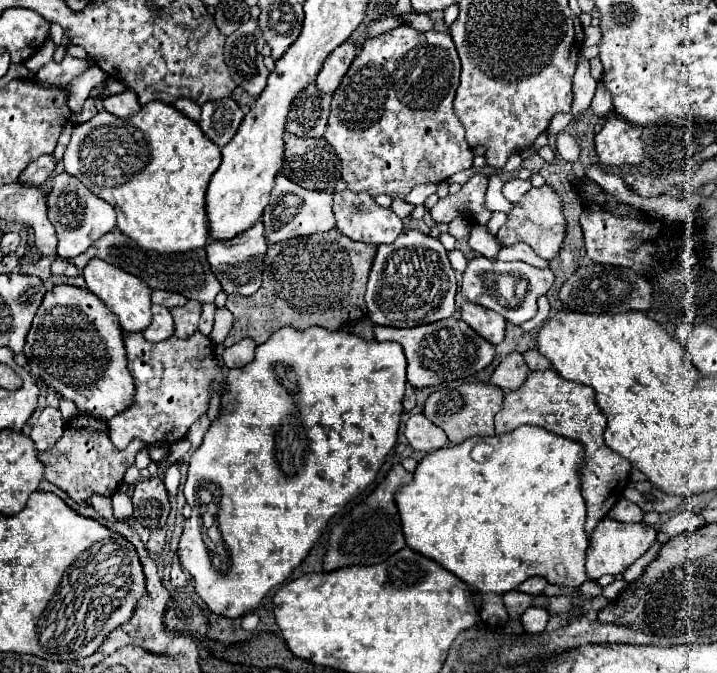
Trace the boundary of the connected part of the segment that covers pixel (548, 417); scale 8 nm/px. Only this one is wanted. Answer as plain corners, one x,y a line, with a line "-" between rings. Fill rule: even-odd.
554,368
544,372
530,372
528,380
518,390
506,392
504,408
496,414
494,424
498,436
512,432
522,424
538,424
548,432
570,438
584,446
584,466
580,466
580,482
582,482
582,496
586,500
588,534
608,514
614,502
622,498
632,466
626,458
622,458
620,454
616,454
604,444
602,434
606,428
606,416
600,412
592,388
562,378

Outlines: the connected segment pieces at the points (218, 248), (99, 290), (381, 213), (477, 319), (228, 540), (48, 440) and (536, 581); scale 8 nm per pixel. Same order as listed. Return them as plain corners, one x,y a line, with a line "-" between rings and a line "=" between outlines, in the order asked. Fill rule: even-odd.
262,222
254,224
254,228
234,236
228,242
220,242
220,240
212,240
206,246
208,252
208,260
212,266
212,272
216,274
216,278
222,284
222,290
226,294
242,294
242,296
252,296
262,282
262,264
264,264
264,254
266,254
268,246
266,246
266,238
264,238
264,226
=
92,258
88,262
88,266
84,268
84,278
86,278
86,288
96,294
110,312
114,312
120,320
120,326
124,332
140,332
146,330
146,326
152,322
152,312
150,312
150,286
146,286
146,282
142,282
140,278
134,278
132,274
102,262
100,258
=
344,188
342,192
334,192
334,218
336,218
336,228
346,234
348,238
356,240
356,242
366,242
366,244
392,244
404,224
402,218
398,218
394,214
392,208
382,208
374,202
374,198
366,192
358,192
354,194
350,188
=
464,302
460,310
462,310
462,320
466,324
470,324
488,342
492,342
496,346
504,340
506,320
498,312
488,310
484,306
478,306
478,304
470,304
470,302
=
280,328
264,344
256,348
256,358
250,364
228,370
226,390
222,392
222,402
220,402
220,414
206,430
202,444
190,456
188,476
182,492
186,496
186,502
192,506
192,518
186,520
184,532
178,544
178,558
182,568
192,574
196,594
208,604
208,608
214,614
220,614
226,618
240,618
252,608
256,608
260,600
274,586
280,586
282,582
286,582
292,570
306,558
306,554
316,544
322,530
326,528
326,522
376,478
386,454
396,444
404,386
406,386
406,356
398,342
376,342
376,340
368,342
352,332
346,332
346,330
330,332
326,328
308,328
308,330
-
212,526
218,530
218,536
210,532
=
47,407
40,414
38,422
30,428
30,438
36,446
36,450
44,452
58,442
58,438
62,436
62,430
64,430
64,418
62,418
60,410
=
534,576
534,578
528,578
526,582
522,582
520,586
518,586
518,590
520,592
524,592
524,594
532,594
532,596
538,596
538,594
542,594
542,590
546,588
546,580
544,578
538,578
538,576

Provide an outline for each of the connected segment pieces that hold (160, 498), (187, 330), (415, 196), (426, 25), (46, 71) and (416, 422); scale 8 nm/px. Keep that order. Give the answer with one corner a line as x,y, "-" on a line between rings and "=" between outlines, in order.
152,462
147,467
150,477
144,482
138,482
132,494
134,502
134,518
146,526
148,530
162,528
166,524
170,502
164,484
160,482
158,470
162,462
=
188,300
182,308
172,308
170,310
176,322
176,336
178,338
190,338
196,330
198,330
198,320
200,320
200,312
202,312
202,304
=
422,184
422,186
416,186
416,188
412,188
410,194
406,194
404,202
412,204
412,206
418,206
418,204
422,204
428,196
436,194
436,188
438,188
438,184
=
410,14
410,16
406,18
406,24
412,26
414,30
418,30
418,32
432,30
432,20
430,20
430,16
426,16
426,14
=
64,56
64,60
58,64
54,60
46,62
38,72
36,72
36,82
38,84
46,84
46,86
58,86
58,88
66,88
68,82
78,76
80,72
84,72
86,68
90,68
90,62
72,58
72,56
=
412,414
406,422
408,444
418,452
434,452
448,446
448,438
442,428
432,424
424,414

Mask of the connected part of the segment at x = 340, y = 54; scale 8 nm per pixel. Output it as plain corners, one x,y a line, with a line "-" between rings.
352,40
342,42
342,46
338,46
338,50
334,50
334,54
330,54
330,58
326,58
318,78
316,78
316,86
320,92
328,92
332,94
340,80
344,78
346,70
350,68
350,62
356,58
356,44

